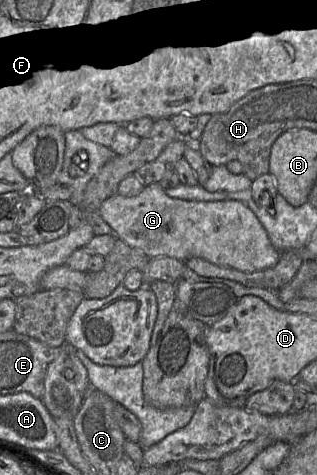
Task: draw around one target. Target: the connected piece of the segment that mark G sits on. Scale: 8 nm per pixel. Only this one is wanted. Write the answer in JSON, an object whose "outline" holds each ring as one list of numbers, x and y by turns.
{"outline":[[152,183,145,186,145,188,136,196,126,197,119,193,106,199,100,206,98,214,103,218,105,222,110,225,113,230,113,234,119,239,125,241,128,245,134,248,141,249,149,258,168,256,173,257,181,261,186,261,190,258,198,257,205,259,211,263,214,263,223,267,230,267,244,272,255,272,265,270,274,267,280,258,281,252,276,249,267,234,266,229,261,224,255,213,242,201,238,200,221,200,221,201,189,201,179,198,173,198,168,196,159,183]]}

